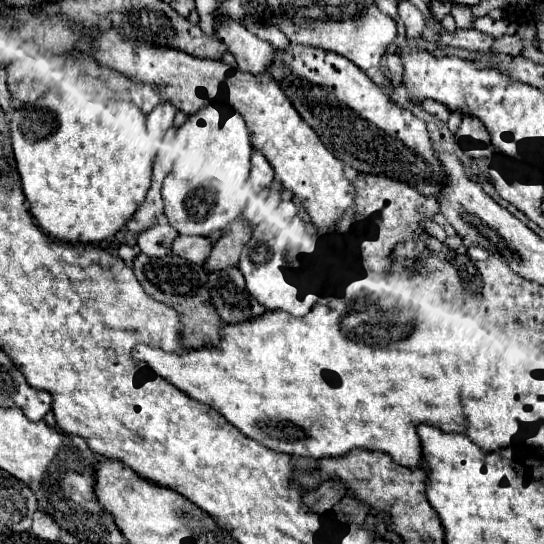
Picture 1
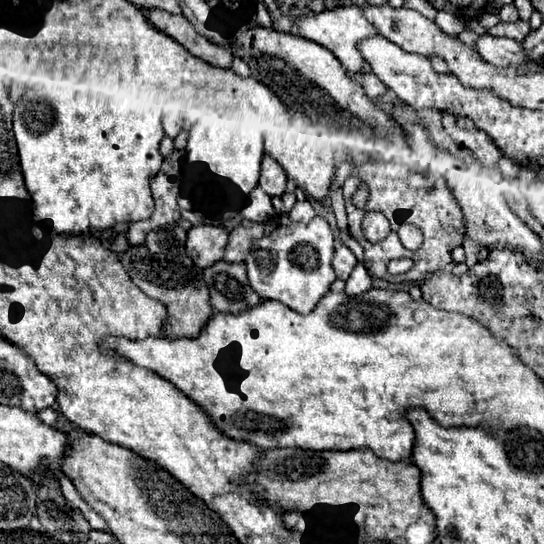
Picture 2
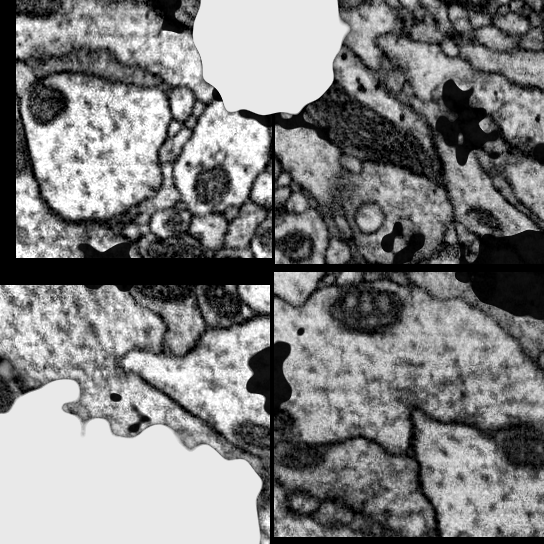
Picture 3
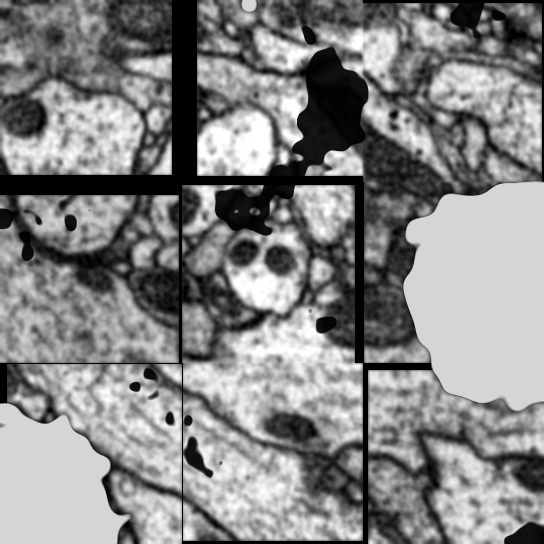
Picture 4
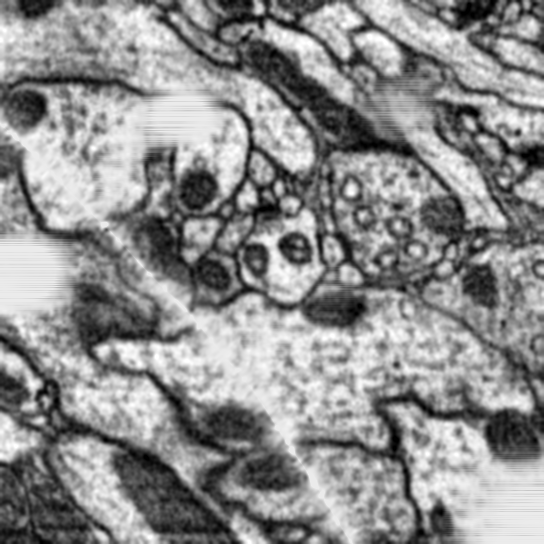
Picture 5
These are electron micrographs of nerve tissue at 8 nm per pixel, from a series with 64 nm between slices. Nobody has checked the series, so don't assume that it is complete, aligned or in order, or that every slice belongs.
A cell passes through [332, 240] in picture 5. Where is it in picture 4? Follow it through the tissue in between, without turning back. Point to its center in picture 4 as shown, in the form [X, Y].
[322, 270]

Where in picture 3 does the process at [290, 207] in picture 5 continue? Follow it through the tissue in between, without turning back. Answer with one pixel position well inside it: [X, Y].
[298, 202]

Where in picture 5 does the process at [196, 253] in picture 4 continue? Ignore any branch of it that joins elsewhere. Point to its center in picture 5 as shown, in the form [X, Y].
[237, 229]

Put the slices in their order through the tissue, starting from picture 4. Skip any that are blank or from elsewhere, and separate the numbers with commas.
4, 1, 3, 2, 5

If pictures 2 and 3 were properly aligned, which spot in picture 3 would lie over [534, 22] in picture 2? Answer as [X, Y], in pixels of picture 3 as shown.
[543, 15]

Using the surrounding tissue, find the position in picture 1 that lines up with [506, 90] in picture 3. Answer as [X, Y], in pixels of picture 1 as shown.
[497, 96]

